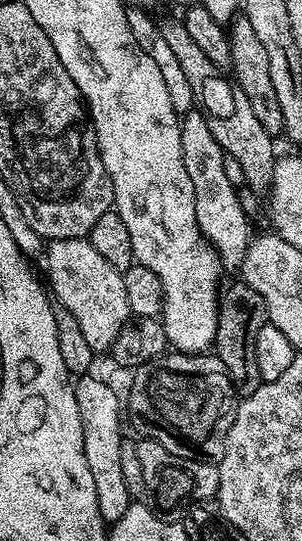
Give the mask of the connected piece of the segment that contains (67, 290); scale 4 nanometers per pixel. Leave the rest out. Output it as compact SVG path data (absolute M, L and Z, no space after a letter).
M83 237L48 241L47 257L47 284L50 286L51 296L59 305L66 307L70 315L74 315L78 327L82 327L82 336L85 337L86 343L90 343L93 354L107 354L130 321L123 272L110 267L110 263L106 263L106 259L102 259L102 255L94 251L92 242Z

